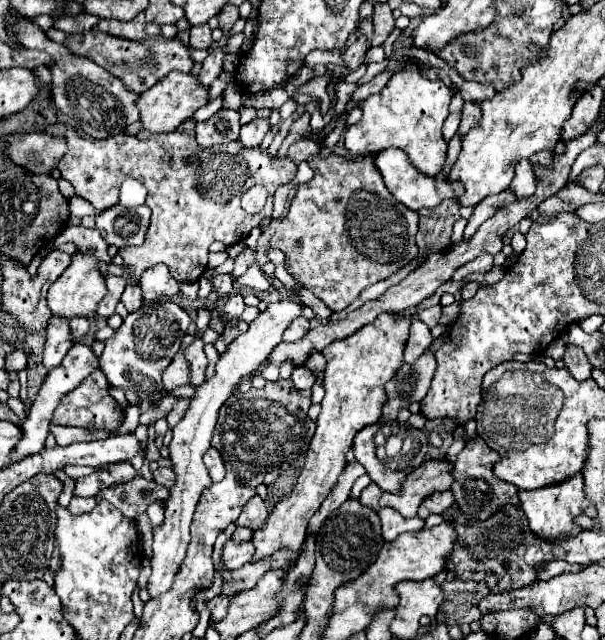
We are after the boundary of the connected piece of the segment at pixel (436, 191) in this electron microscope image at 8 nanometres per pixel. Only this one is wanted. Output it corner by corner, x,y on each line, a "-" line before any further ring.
386,149
382,153
376,155
374,159
380,175
384,177
384,183
388,187
388,191
400,201
404,203
408,209
422,209
422,207
436,207
440,205
444,199
454,199
460,197
464,193
464,185
460,181
452,183
452,181
444,181
444,179
436,179
436,177
426,177
424,173
420,173
406,157
404,151
400,149

